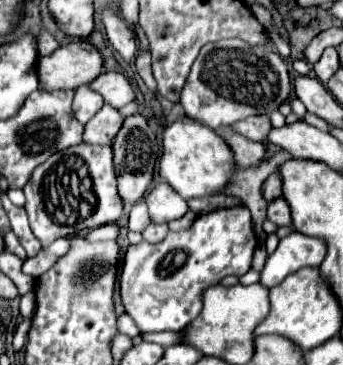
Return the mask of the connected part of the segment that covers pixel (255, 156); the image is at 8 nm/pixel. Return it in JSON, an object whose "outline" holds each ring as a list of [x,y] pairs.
{"outline":[[[221,127],[221,129],[217,129],[217,133],[225,137],[229,147],[233,149],[233,153],[237,157],[237,165],[241,165],[241,169],[257,165],[259,161],[265,159],[265,149],[261,143],[249,141],[245,137],[237,137],[229,127]]]}

